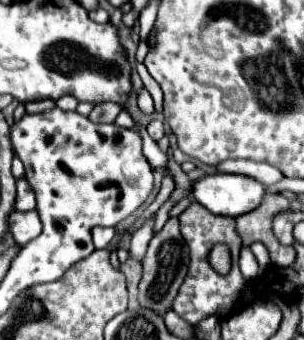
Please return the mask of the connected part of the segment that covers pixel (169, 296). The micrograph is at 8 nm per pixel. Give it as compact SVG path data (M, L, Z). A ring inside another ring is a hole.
M170 217L166 221L166 225L152 237L148 251L144 255L142 279L140 279L140 285L138 285L140 307L152 309L160 317L164 317L172 309L172 303L174 303L178 289L180 289L180 285L186 277L186 271L188 271L188 245L186 245L186 241L180 233L178 219Z

